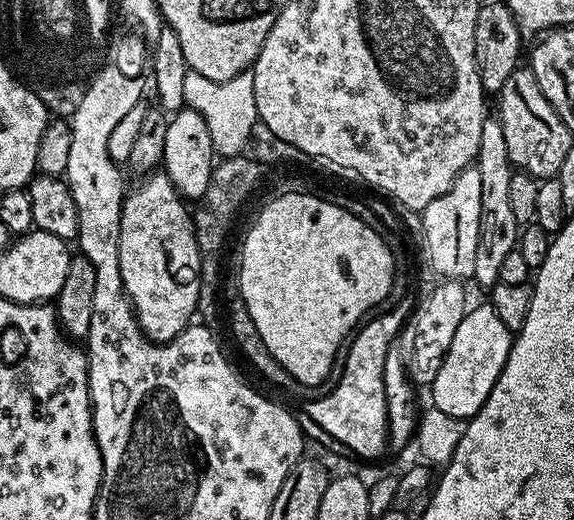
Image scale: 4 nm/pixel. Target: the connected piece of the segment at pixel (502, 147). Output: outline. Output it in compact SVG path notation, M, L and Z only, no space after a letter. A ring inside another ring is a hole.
M486 116L483 120L483 133L479 136L479 152L476 168L479 172L479 240L475 244L475 268L472 281L481 286L492 288L497 285L499 268L503 259L517 248L519 224L509 202L511 176L515 167L507 156L507 144L503 137L503 124L495 116Z

